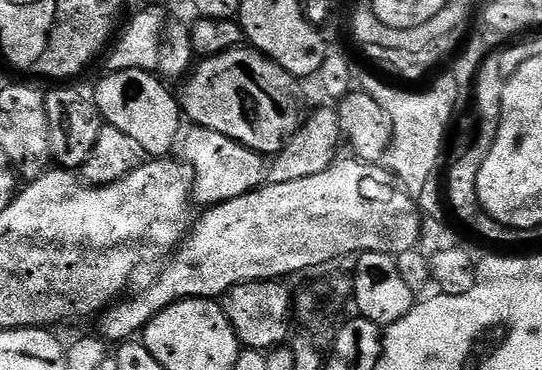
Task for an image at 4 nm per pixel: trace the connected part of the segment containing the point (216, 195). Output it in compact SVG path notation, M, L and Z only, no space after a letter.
M194 125L189 129L191 131L187 130L181 140L180 151L182 147L190 162L188 171L192 176L192 199L195 204L203 203L201 206L206 209L217 207L220 203L227 203L250 191L256 191L267 182L270 169L267 156L207 127Z

